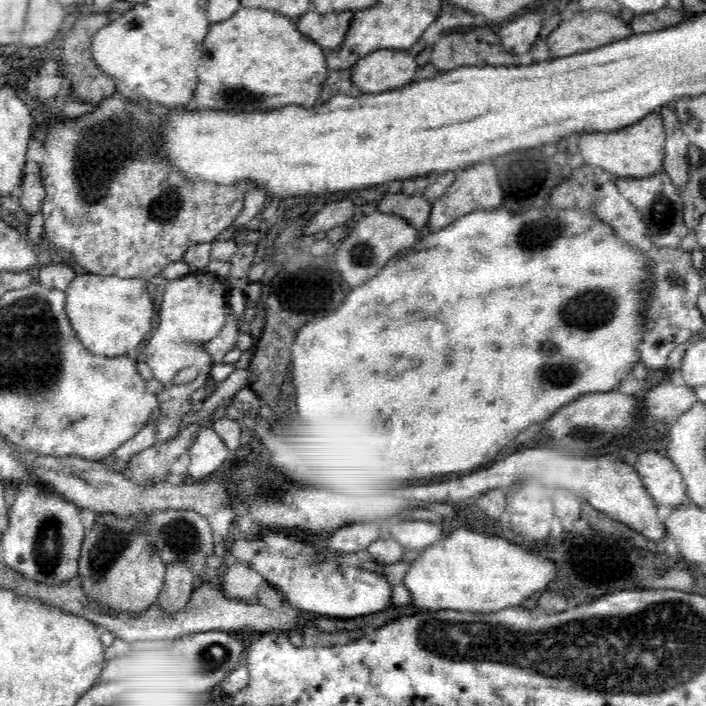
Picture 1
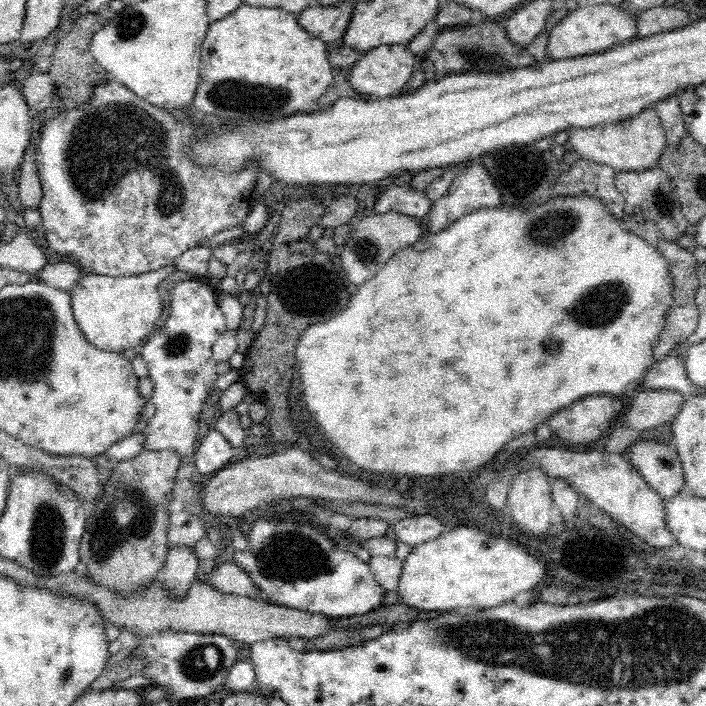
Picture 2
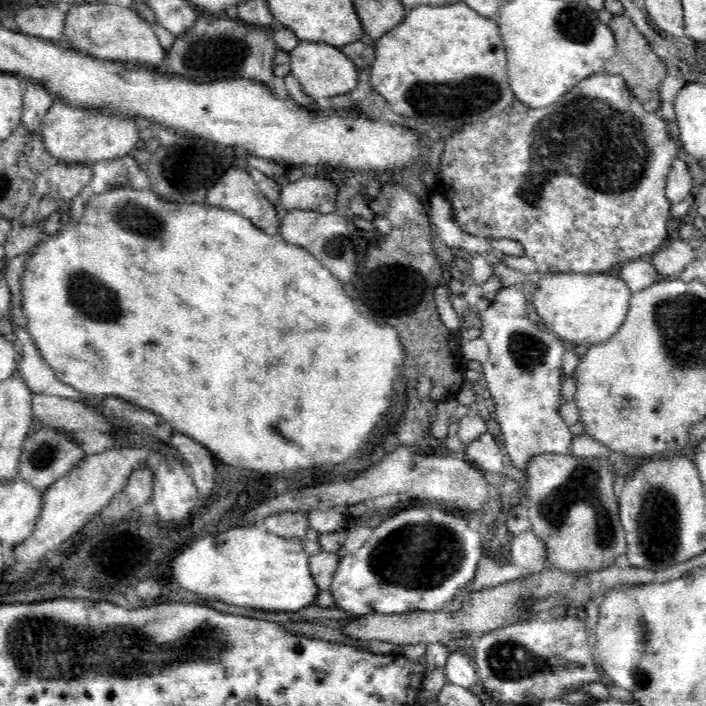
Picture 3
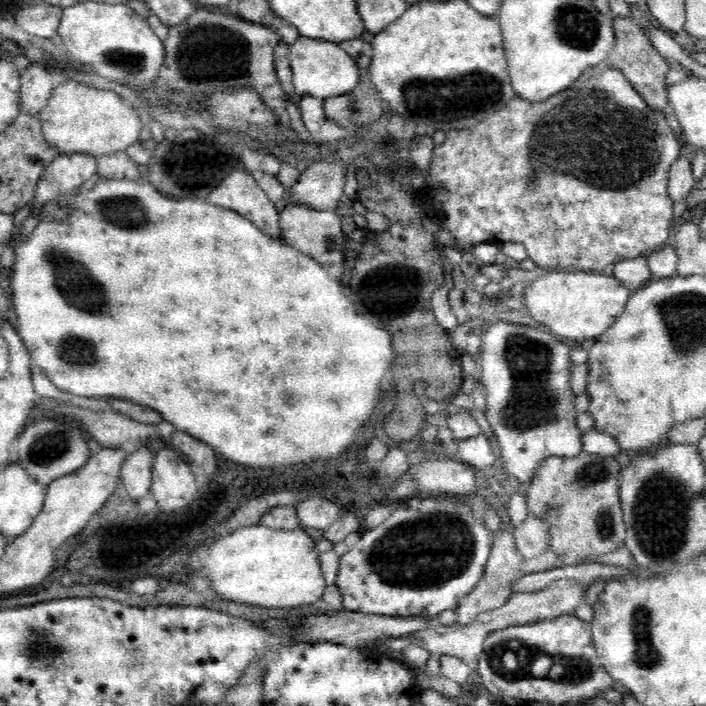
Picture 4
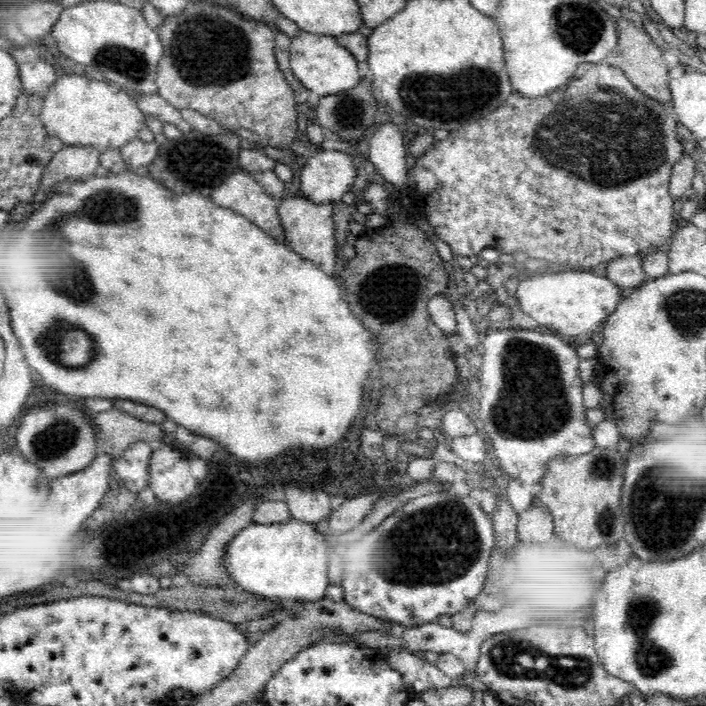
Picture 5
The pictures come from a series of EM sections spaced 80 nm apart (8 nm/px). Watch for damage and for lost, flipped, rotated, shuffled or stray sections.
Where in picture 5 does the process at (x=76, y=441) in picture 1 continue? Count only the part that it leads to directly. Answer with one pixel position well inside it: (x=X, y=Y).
(x=654, y=364)

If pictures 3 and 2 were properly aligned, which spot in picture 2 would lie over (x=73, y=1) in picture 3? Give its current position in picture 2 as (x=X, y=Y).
(x=632, y=1)

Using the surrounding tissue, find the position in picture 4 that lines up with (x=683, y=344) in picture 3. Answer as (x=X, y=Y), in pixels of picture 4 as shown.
(x=683, y=344)

